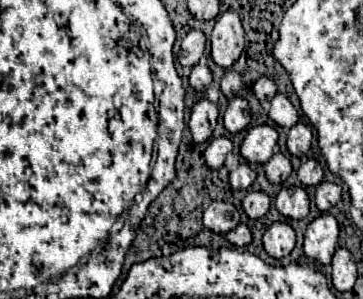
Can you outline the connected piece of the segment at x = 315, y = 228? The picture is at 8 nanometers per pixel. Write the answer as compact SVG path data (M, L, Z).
M330 213L314 219L304 233L304 255L320 265L328 265L338 245L338 223Z

